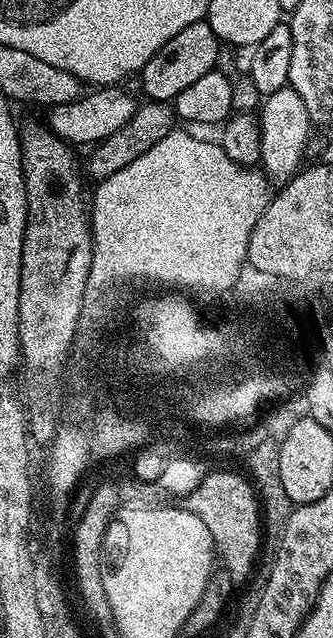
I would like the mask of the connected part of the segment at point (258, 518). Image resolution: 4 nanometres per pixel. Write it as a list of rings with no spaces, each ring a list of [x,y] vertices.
[[[220,469],[217,473],[205,472],[197,489],[186,497],[187,509],[198,515],[202,523],[206,523],[206,531],[210,531],[215,552],[219,560],[220,557],[224,560],[221,561],[222,568],[228,572],[233,583],[240,583],[246,580],[252,571],[254,573],[256,556],[259,558],[262,553],[262,514],[258,494],[251,480],[243,472],[240,473],[231,473],[228,469]]]

